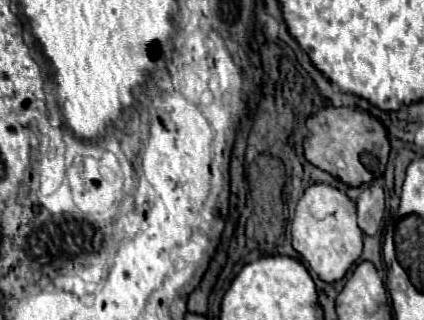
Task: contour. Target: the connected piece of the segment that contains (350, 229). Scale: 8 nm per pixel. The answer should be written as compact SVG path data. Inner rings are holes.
M312 185L296 205L292 221L292 247L322 281L340 281L362 253L362 231L356 225L356 205L330 185Z

